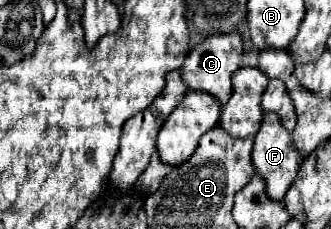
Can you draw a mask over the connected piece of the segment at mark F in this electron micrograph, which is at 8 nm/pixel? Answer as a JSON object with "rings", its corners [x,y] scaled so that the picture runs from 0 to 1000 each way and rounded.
{"rings":[[[801,493],[795,511],[795,537],[789,537],[789,563],[776,572],[770,590],[770,633],[764,633],[764,668],[758,668],[758,694],[764,694],[764,729],[776,738],[776,764],[789,764],[807,799],[807,843],[813,860],[849,878],[861,834],[879,817],[879,799],[891,790],[897,773],[897,747],[915,712],[915,686],[909,668],[891,651],[885,633],[885,598],[879,581],[861,563],[861,546],[849,537],[849,511],[837,511],[837,493]]]}

